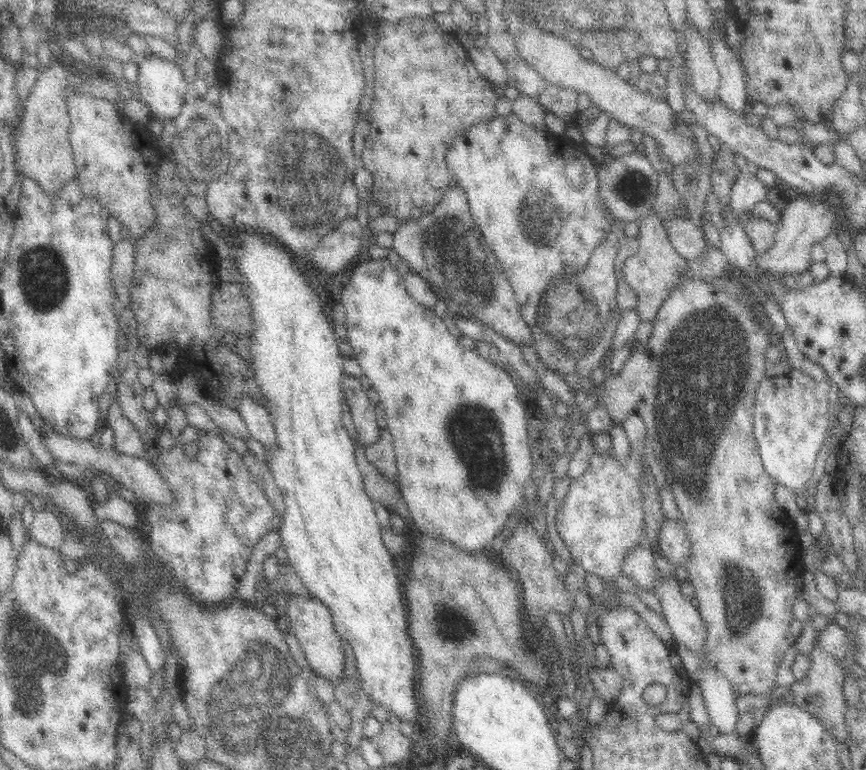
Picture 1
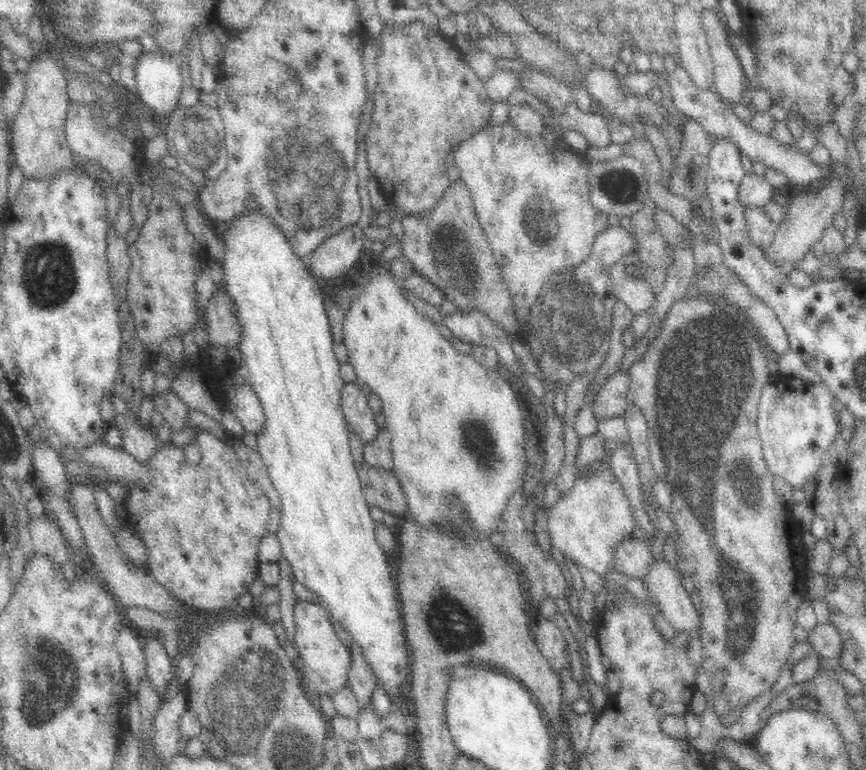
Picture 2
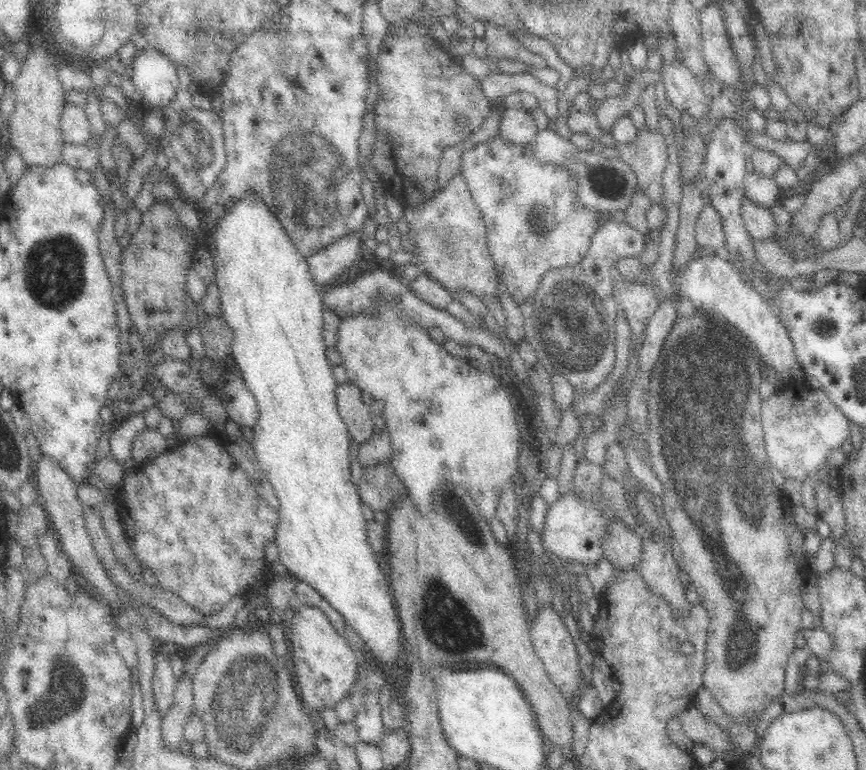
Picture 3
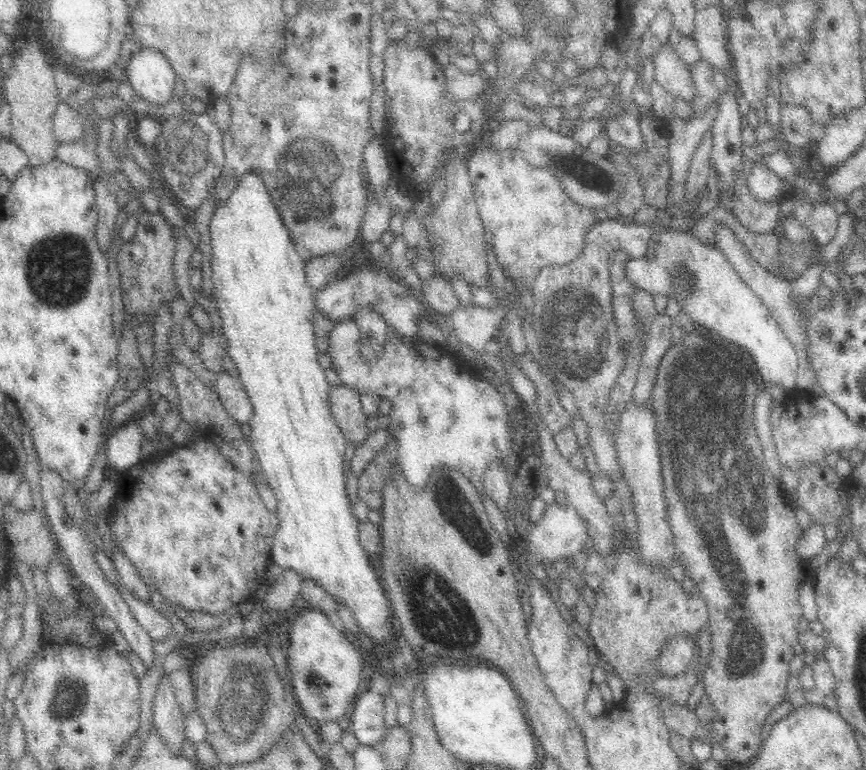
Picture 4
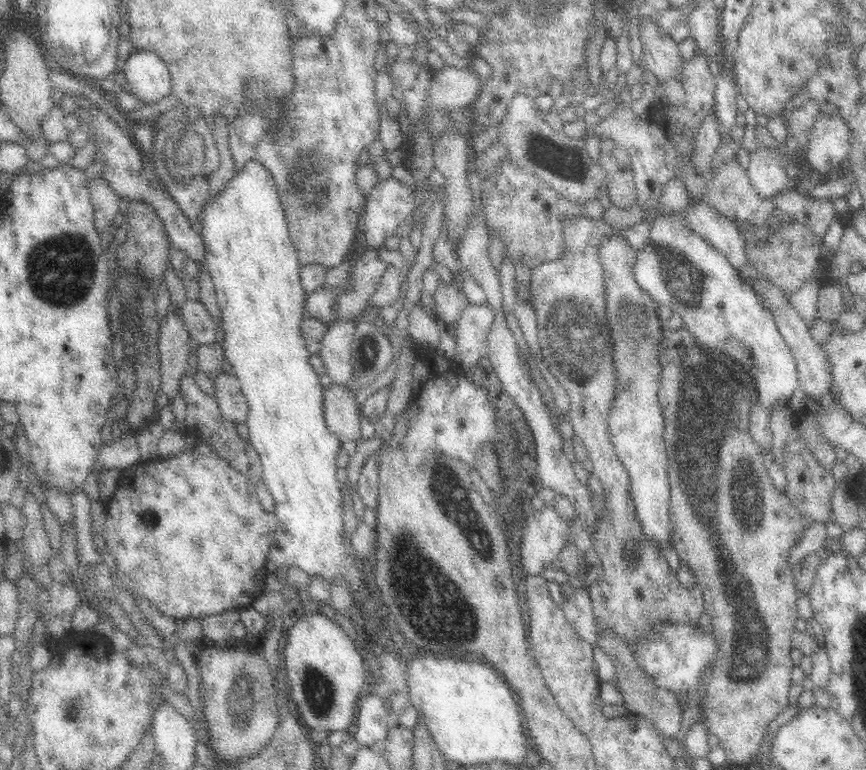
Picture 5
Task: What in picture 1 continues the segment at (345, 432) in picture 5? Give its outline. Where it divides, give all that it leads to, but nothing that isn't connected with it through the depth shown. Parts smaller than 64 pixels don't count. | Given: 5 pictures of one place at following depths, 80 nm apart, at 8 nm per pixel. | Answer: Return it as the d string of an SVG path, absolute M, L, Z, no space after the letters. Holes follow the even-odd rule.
M344 371L342 380L343 401L348 406L352 422L357 430L357 440L363 446L372 445L378 440L381 431L376 422L375 406L370 403L367 392L358 379L351 378L350 373Z

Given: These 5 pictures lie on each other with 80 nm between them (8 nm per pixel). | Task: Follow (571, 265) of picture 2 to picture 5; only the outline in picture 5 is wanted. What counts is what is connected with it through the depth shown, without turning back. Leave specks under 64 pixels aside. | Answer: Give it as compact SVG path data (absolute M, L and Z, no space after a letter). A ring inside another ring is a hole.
M504 159L491 177L482 184L484 187L483 211L489 233L499 232L503 236L505 254L513 260L522 260L529 268L534 268L546 260L556 260L562 254L562 221L565 217L585 215L580 203L567 200L546 185L540 177L526 173L510 159Z

